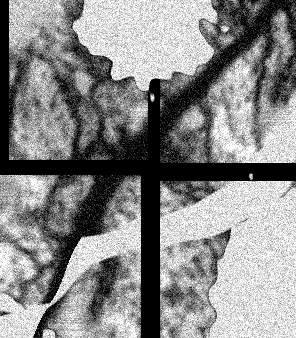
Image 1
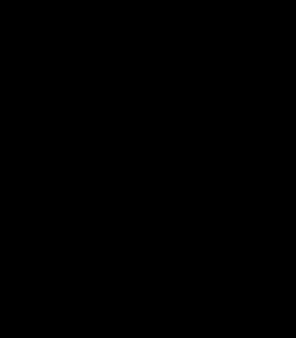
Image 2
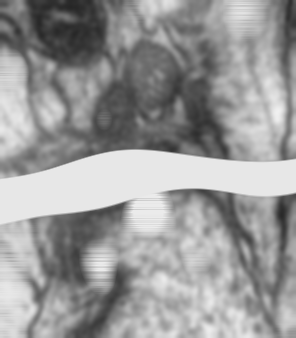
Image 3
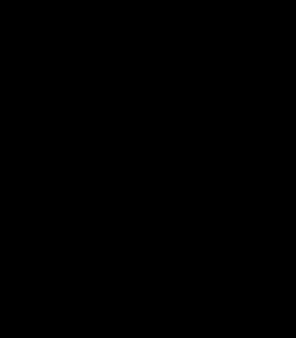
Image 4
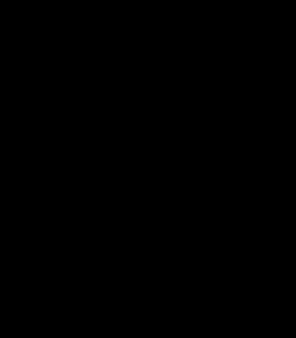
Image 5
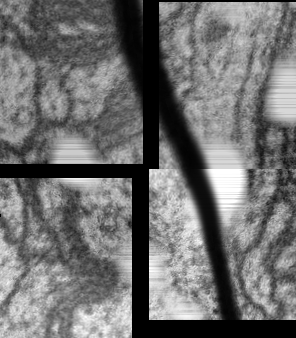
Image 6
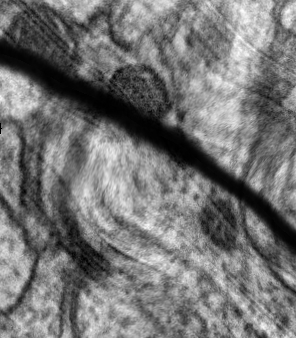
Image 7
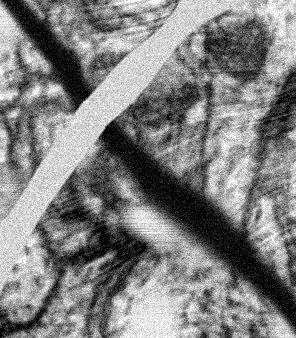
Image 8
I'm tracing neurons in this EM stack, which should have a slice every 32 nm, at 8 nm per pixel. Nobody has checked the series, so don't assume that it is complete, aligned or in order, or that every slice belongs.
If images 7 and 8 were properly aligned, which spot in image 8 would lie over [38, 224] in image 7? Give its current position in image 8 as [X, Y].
[71, 224]

